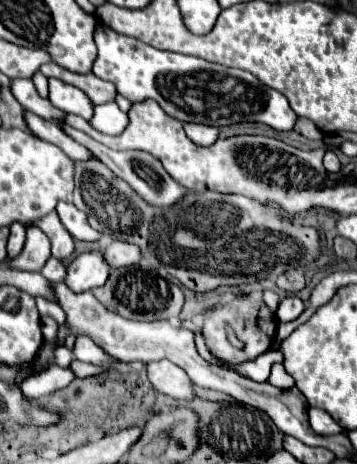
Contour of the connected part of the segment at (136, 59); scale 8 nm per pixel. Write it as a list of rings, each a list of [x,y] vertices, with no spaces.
[[[105,25],[97,27],[95,43],[99,49],[99,55],[93,65],[93,73],[103,81],[113,83],[117,87],[117,91],[123,97],[127,97],[131,103],[137,103],[141,99],[155,99],[165,109],[165,113],[169,113],[171,117],[175,117],[181,123],[203,123],[203,125],[213,125],[213,127],[225,127],[225,125],[241,123],[241,121],[259,121],[277,131],[289,131],[295,125],[297,115],[293,113],[287,97],[283,93],[263,85],[261,81],[257,81],[257,77],[253,77],[247,71],[207,63],[207,61],[191,57],[191,55],[161,51],[161,49],[145,45],[133,37],[119,35],[113,29],[107,29]]]

